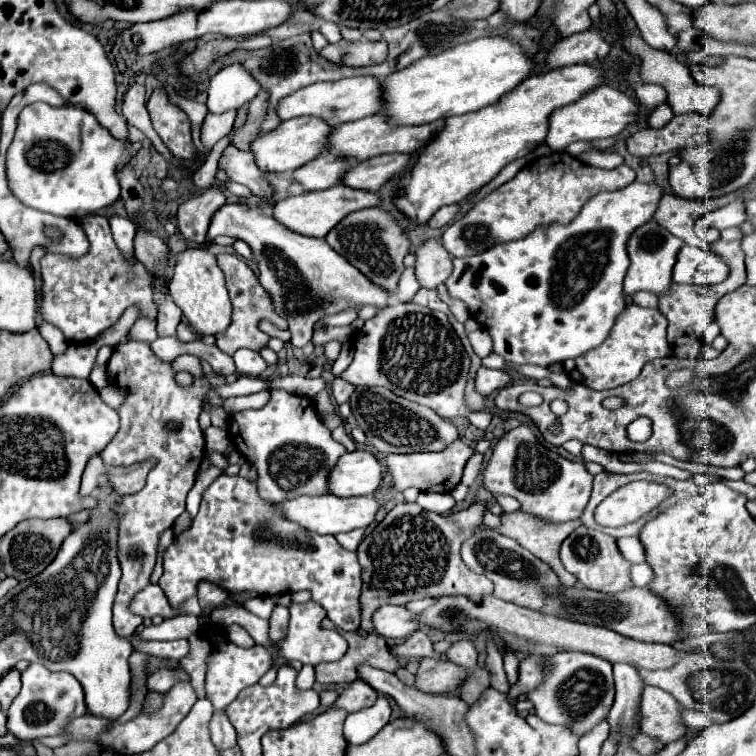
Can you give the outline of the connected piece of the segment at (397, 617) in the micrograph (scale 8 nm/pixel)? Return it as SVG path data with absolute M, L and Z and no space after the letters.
M381 606L373 612L373 628L385 638L403 638L419 628L415 616L403 606Z

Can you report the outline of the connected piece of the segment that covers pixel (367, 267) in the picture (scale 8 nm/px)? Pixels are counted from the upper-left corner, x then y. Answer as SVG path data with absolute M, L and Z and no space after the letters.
M363 208L349 214L325 236L335 252L345 256L355 268L359 268L371 282L393 292L403 272L403 258L409 252L409 240L395 220L381 208Z

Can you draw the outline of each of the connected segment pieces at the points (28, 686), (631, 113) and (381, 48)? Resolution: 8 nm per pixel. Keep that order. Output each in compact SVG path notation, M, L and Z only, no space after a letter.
M31 664L21 674L21 682L23 688L7 712L7 730L19 740L57 736L73 716L87 712L83 688L77 682L77 678L71 676L69 672L49 672L41 664Z
M601 84L589 90L587 94L583 94L573 104L553 110L553 114L549 116L549 132L545 142L553 152L563 152L575 140L601 140L617 136L619 132L623 132L627 124L637 120L637 114L639 114L639 104L633 98L619 92L617 88Z
M339 40L337 44L325 46L319 54L333 62L333 64L345 64L345 66L371 66L385 62L387 58L387 42L369 42L369 40L359 40L359 42L347 42Z

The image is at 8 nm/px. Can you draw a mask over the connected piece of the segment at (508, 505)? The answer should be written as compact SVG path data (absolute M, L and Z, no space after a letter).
M495 496L497 504L505 510L505 512L515 512L515 510L521 510L521 504L513 498L513 496Z

